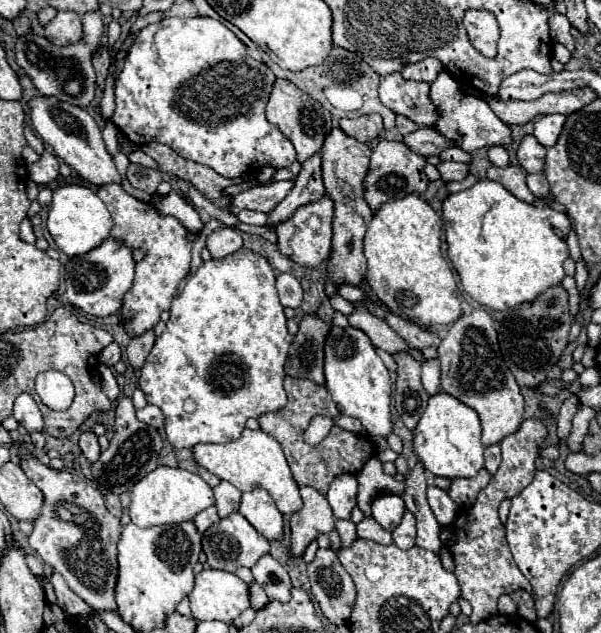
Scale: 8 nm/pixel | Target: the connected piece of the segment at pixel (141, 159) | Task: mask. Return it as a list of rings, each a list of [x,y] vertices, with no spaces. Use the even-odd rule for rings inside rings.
[[[135,148],[133,152],[129,152],[129,156],[127,156],[131,162],[137,162],[137,164],[147,164],[147,166],[151,166],[151,168],[155,168],[157,170],[157,162],[151,158],[151,156],[147,156],[141,148]]]

